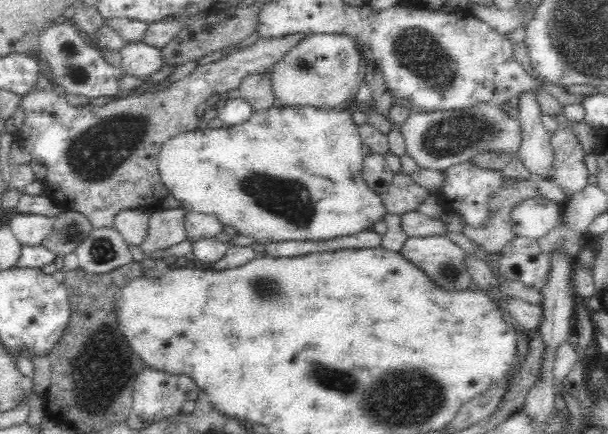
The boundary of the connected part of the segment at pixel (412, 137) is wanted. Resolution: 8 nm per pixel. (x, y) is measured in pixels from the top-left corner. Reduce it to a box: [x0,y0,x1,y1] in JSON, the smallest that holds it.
[397,103,521,171]

